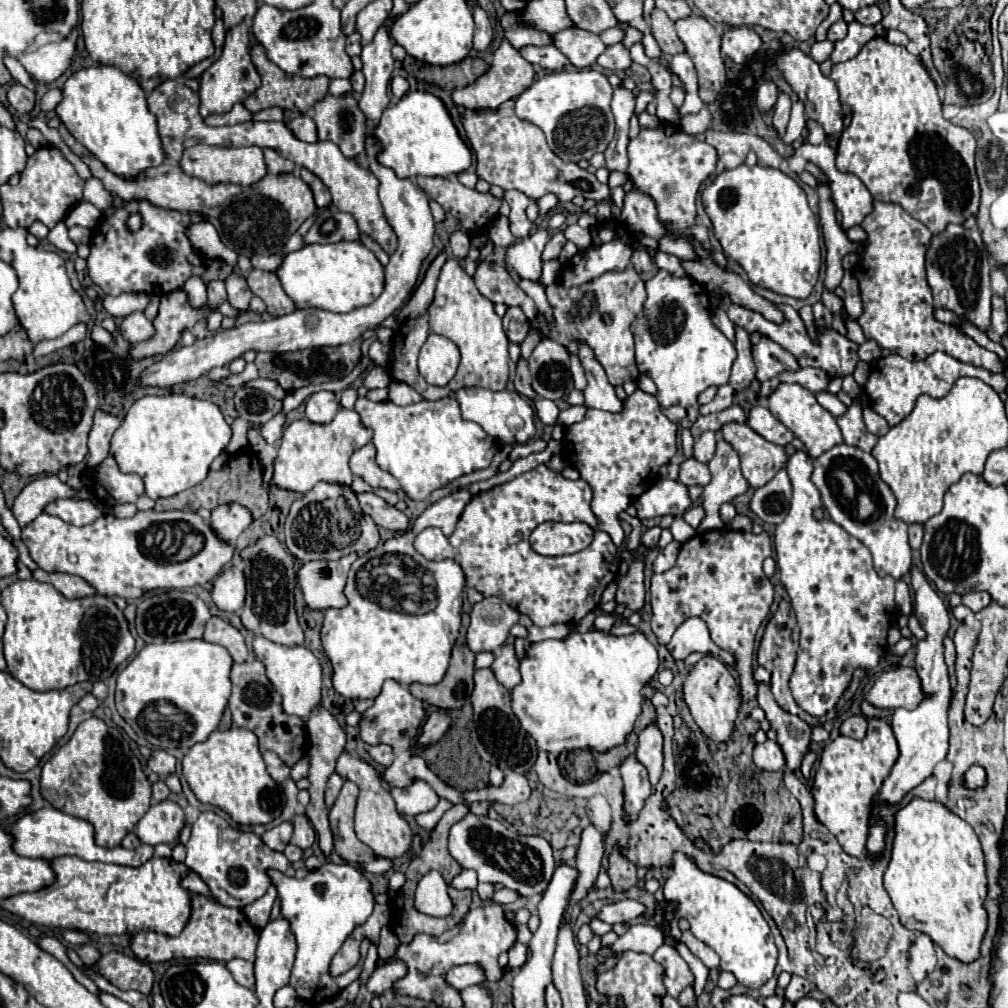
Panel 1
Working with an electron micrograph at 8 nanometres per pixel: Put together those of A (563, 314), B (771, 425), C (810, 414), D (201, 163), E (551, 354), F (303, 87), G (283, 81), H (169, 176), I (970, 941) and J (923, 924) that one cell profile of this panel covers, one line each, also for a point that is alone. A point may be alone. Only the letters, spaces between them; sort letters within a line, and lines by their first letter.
A
B
C
D
E
F G
H
I J

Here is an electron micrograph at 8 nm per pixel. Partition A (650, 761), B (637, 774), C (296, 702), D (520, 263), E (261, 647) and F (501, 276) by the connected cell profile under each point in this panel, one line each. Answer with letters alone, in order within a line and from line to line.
A
B
C E
D
F

